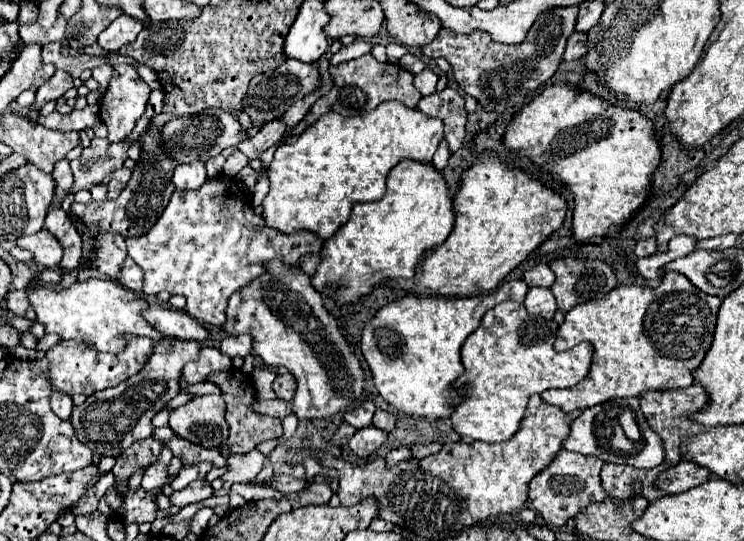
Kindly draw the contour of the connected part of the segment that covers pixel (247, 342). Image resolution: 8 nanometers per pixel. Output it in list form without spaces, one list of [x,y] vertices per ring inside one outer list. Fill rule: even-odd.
[[[229,335],[221,341],[219,351],[231,359],[247,357],[253,353],[253,339],[251,335]]]

